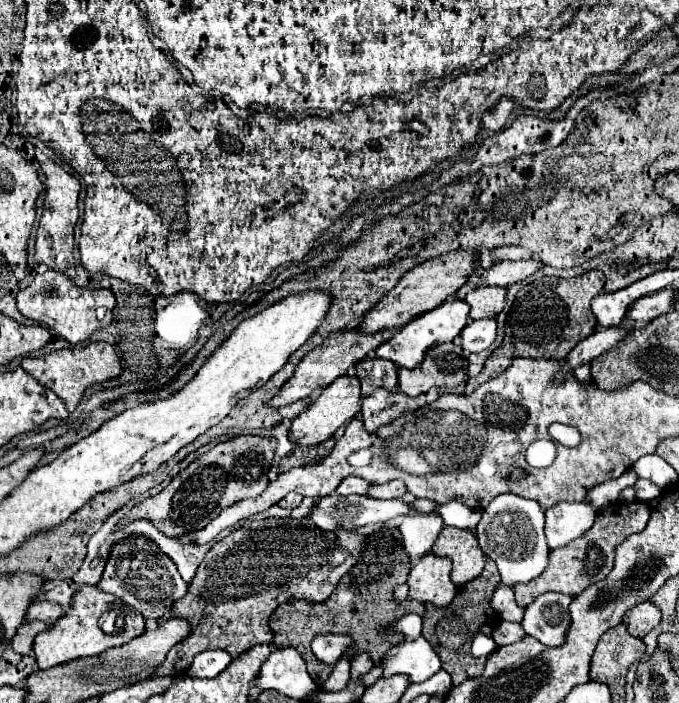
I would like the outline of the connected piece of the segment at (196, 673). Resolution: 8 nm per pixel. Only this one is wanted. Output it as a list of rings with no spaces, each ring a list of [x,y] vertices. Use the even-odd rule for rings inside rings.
[[[208,649],[194,657],[192,667],[188,669],[188,675],[192,677],[216,677],[222,673],[222,669],[232,661],[234,657],[224,649]]]

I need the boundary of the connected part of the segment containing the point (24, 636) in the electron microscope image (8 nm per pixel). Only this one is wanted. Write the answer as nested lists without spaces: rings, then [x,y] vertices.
[[[30,621],[30,623],[24,623],[24,625],[18,629],[16,637],[12,639],[12,647],[14,647],[14,651],[20,653],[20,655],[28,655],[28,653],[32,651],[34,637],[36,637],[38,633],[42,633],[42,631],[48,631],[48,629],[50,629],[50,625],[48,625],[48,623],[42,623],[42,621]]]

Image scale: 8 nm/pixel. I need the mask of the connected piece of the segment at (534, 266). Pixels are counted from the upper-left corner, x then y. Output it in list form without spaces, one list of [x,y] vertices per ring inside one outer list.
[[[528,259],[528,261],[500,261],[494,263],[490,269],[484,271],[484,279],[488,285],[498,285],[498,287],[510,287],[520,283],[522,279],[530,277],[542,269],[542,261],[538,259]]]

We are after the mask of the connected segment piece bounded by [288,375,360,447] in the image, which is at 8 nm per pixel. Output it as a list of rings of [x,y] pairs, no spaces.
[[[338,377],[330,387],[322,389],[320,397],[312,401],[312,405],[298,415],[292,421],[290,427],[290,441],[296,445],[304,445],[304,447],[316,447],[320,443],[324,443],[326,439],[330,439],[340,427],[344,427],[346,423],[350,423],[350,419],[354,419],[360,413],[360,381],[356,377]]]

